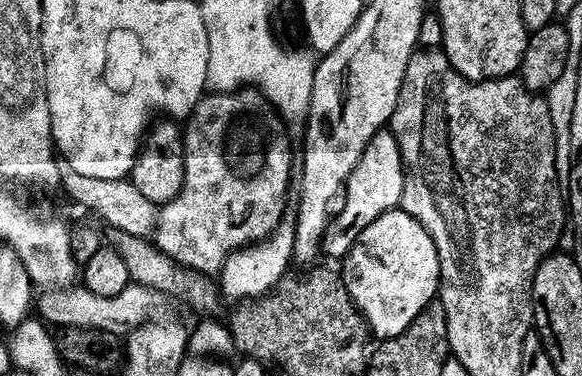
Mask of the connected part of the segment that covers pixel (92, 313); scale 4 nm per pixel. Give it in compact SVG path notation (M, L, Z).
M130 284L127 290L114 298L103 298L94 294L84 286L75 286L71 289L53 290L51 294L41 297L37 302L40 319L52 327L60 329L89 329L94 332L111 333L115 336L126 337L148 325L169 303L168 297L162 292L155 291L141 284Z

